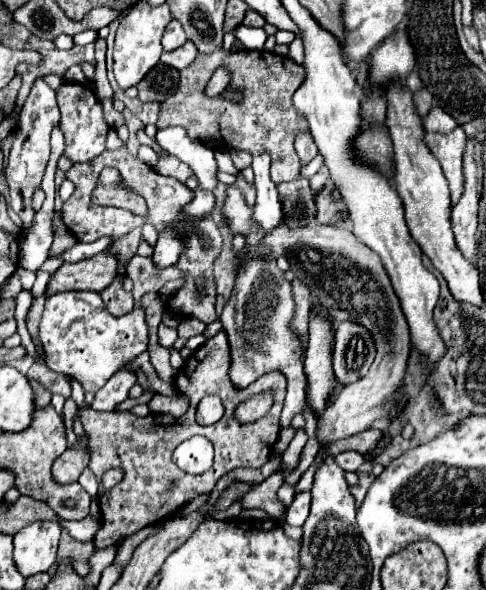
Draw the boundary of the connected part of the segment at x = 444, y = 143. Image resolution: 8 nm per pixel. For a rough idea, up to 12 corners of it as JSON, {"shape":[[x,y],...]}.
{"shape":[[426,134],[426,146],[450,184],[452,204],[464,192],[466,134]]}

